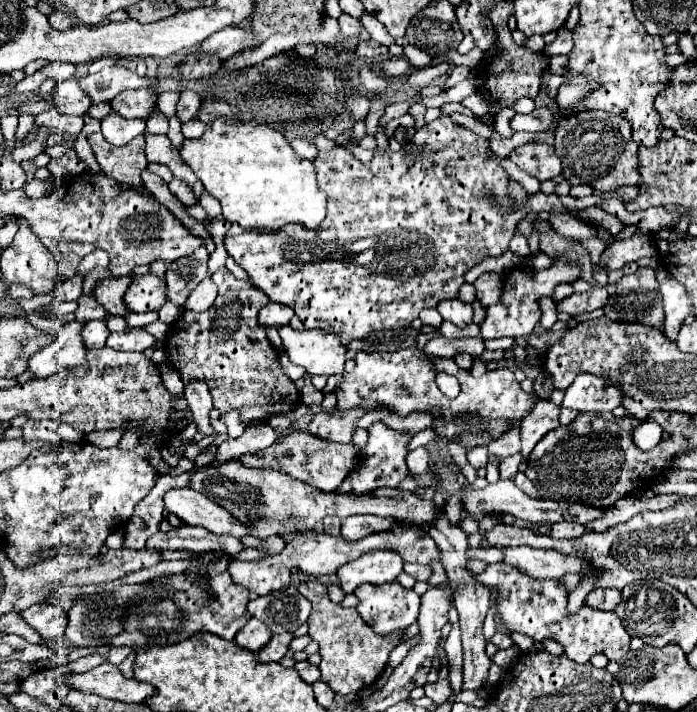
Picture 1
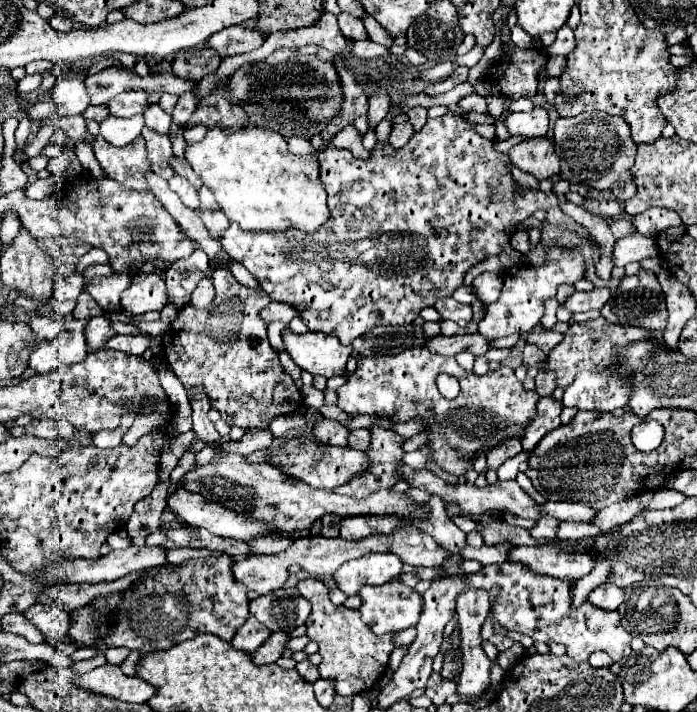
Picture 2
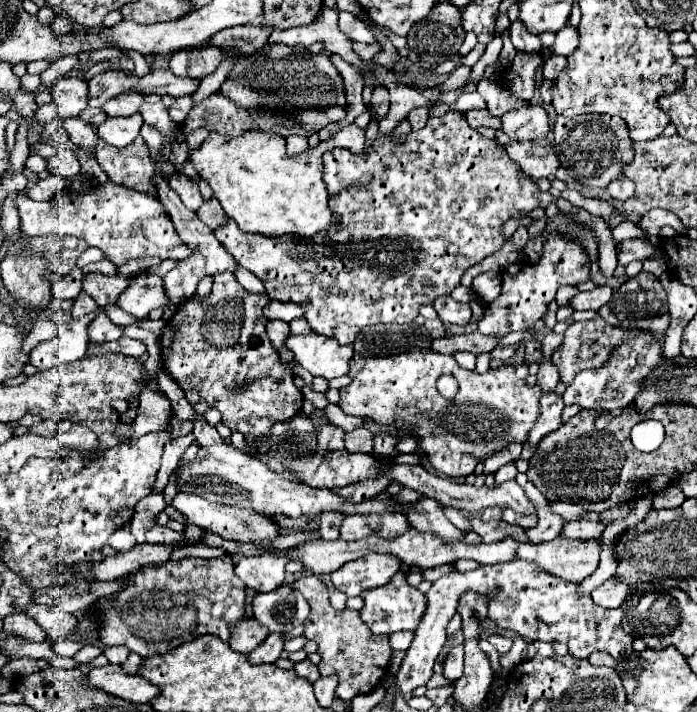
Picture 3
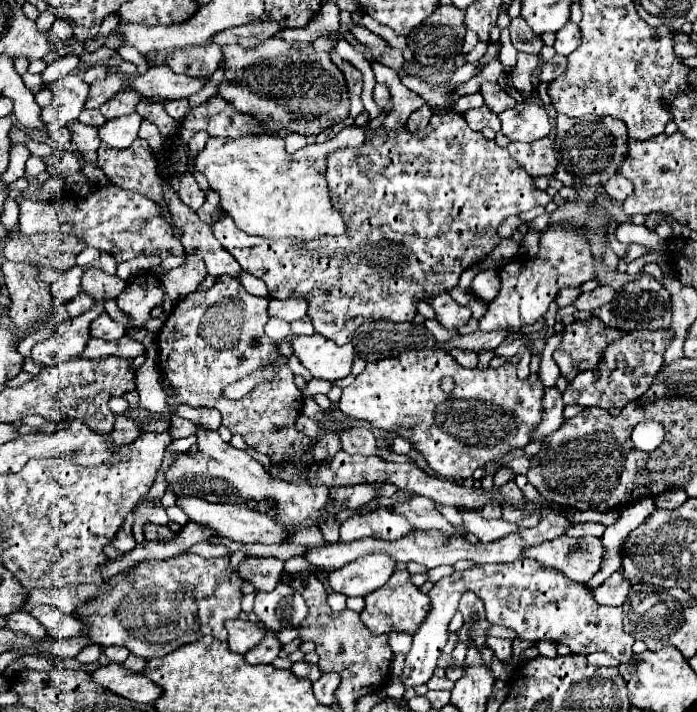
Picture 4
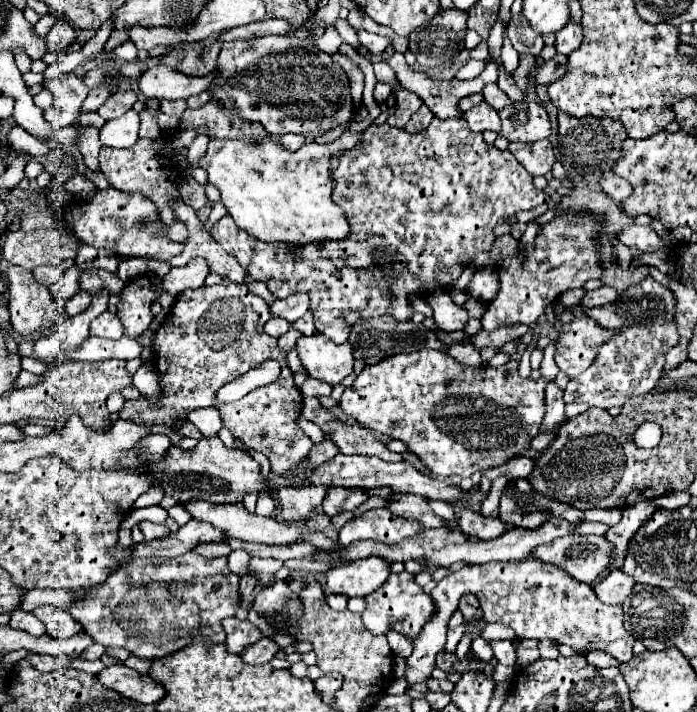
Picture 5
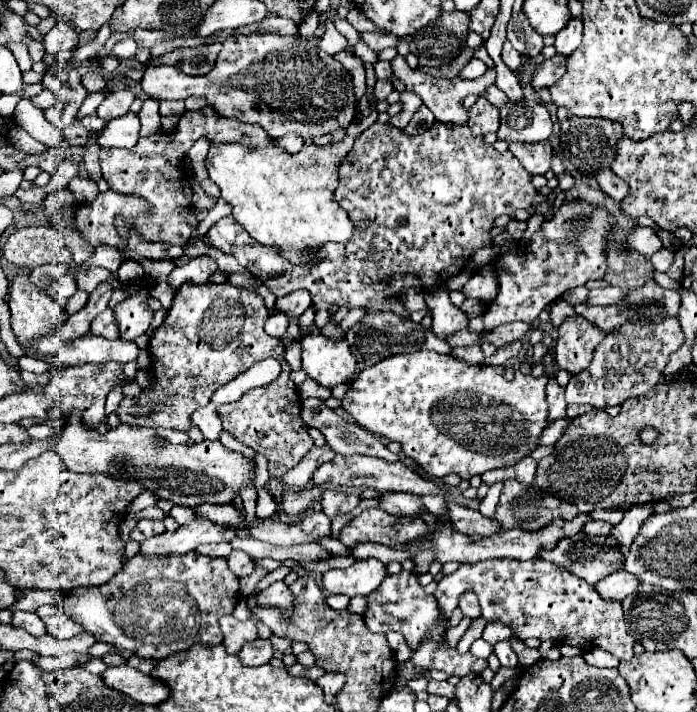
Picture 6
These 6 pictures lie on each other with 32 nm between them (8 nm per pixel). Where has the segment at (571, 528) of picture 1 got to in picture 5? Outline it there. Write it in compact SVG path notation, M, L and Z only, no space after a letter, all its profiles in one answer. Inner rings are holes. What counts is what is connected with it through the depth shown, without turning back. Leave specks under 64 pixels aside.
M582 522L580 526L576 526L576 530L572 534L596 534L596 536L604 536L606 530L608 530L608 526L600 524L600 522Z

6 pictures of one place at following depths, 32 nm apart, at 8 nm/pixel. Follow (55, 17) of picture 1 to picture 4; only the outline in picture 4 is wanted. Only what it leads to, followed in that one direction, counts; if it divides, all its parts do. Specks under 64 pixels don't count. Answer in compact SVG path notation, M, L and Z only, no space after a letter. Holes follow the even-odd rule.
M56 18L54 24L52 24L52 28L50 28L50 34L52 34L52 38L54 38L54 44L64 44L64 40L70 40L70 38L74 36L70 20Z

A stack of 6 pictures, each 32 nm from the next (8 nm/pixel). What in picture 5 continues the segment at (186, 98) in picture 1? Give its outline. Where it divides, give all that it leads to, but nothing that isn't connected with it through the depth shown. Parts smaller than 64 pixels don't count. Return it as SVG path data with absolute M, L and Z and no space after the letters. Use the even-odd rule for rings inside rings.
M176 100L176 102L160 102L160 106L162 106L162 112L164 114L168 114L168 116L182 116L184 114L184 110L188 108L186 106L186 100Z

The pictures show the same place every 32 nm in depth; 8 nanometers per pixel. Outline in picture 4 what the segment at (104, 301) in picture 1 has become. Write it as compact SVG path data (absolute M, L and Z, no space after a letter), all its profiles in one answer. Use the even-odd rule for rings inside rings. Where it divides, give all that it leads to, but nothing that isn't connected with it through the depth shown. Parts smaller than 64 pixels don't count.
M90 268L82 276L82 290L90 294L94 300L104 302L104 300L114 300L118 294L126 288L126 282L118 276L104 274L98 268Z

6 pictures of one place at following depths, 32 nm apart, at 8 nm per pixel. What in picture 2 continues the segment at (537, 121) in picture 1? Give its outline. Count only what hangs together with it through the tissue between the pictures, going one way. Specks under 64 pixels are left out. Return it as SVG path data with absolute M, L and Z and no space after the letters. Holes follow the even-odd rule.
M536 106L532 112L524 114L524 112L514 112L512 116L508 116L506 124L510 134L524 134L524 136L538 136L542 138L546 134L548 128L548 110L542 106Z

